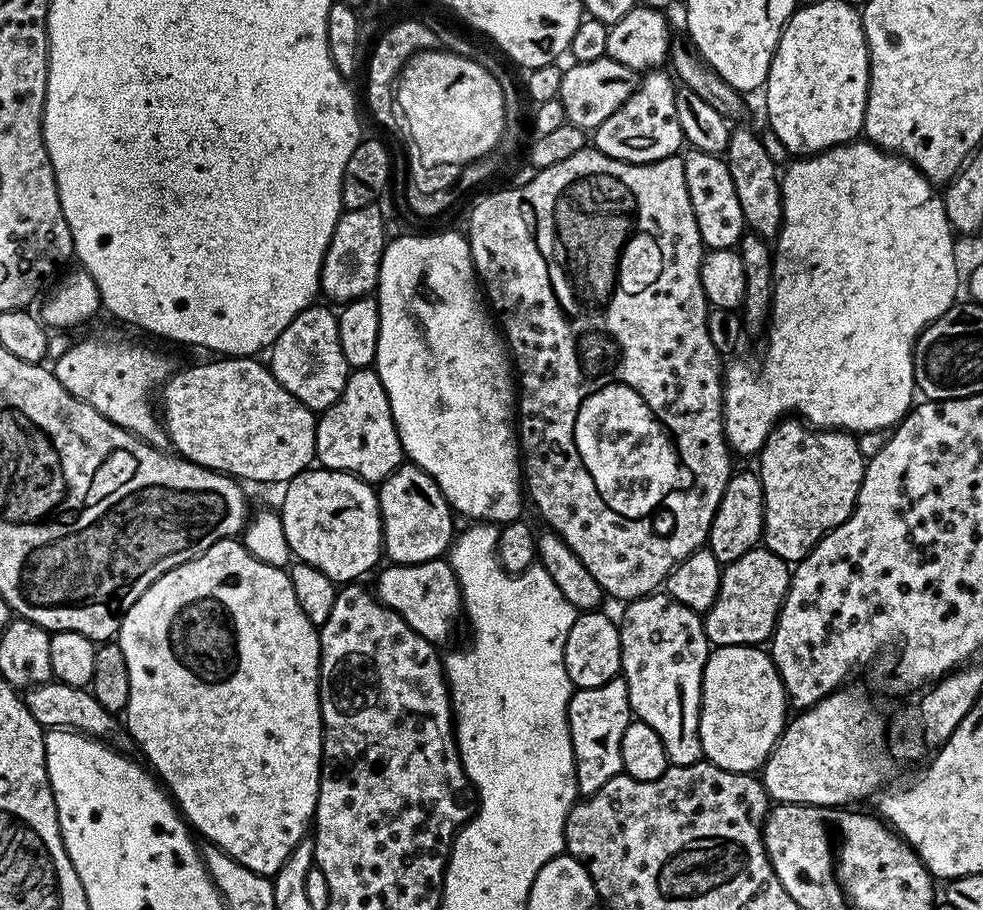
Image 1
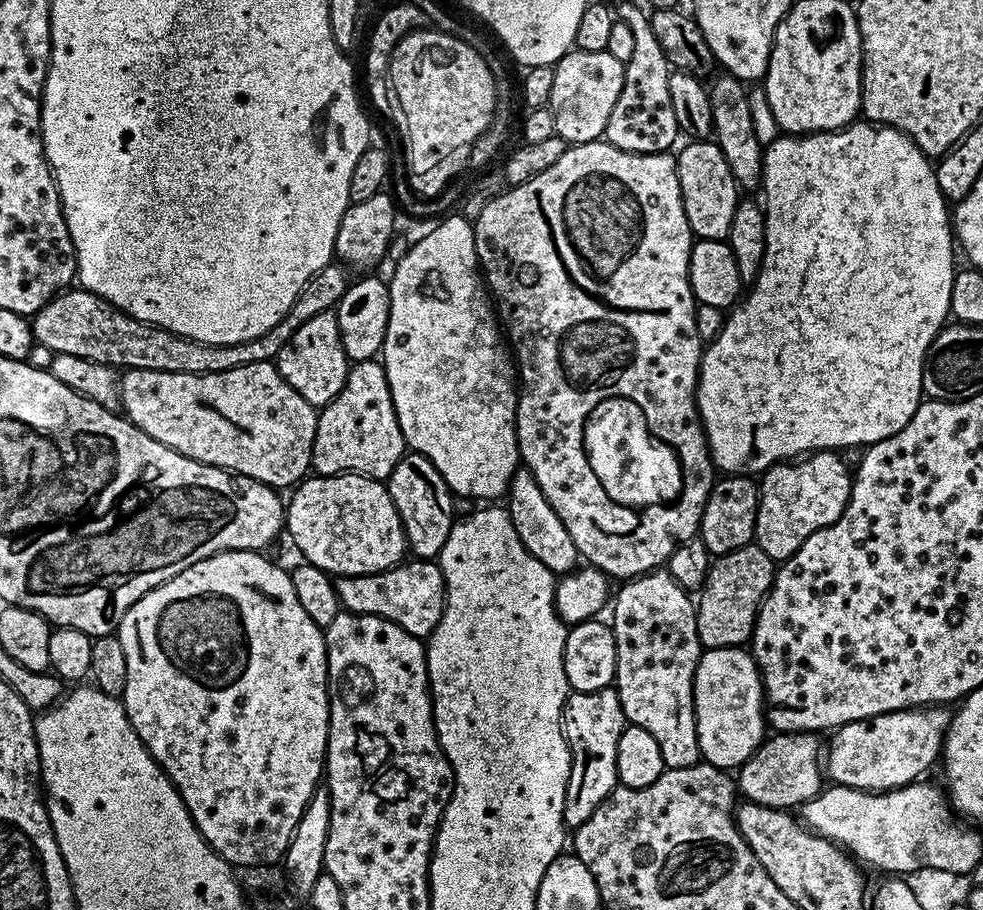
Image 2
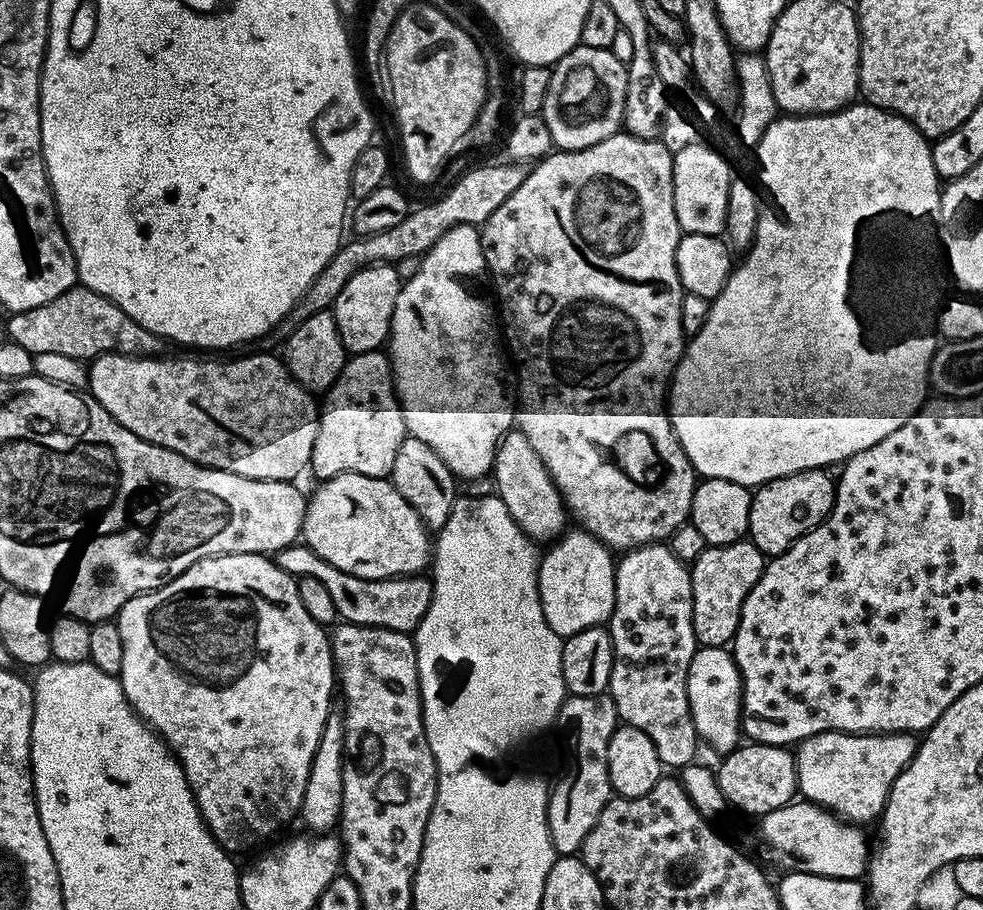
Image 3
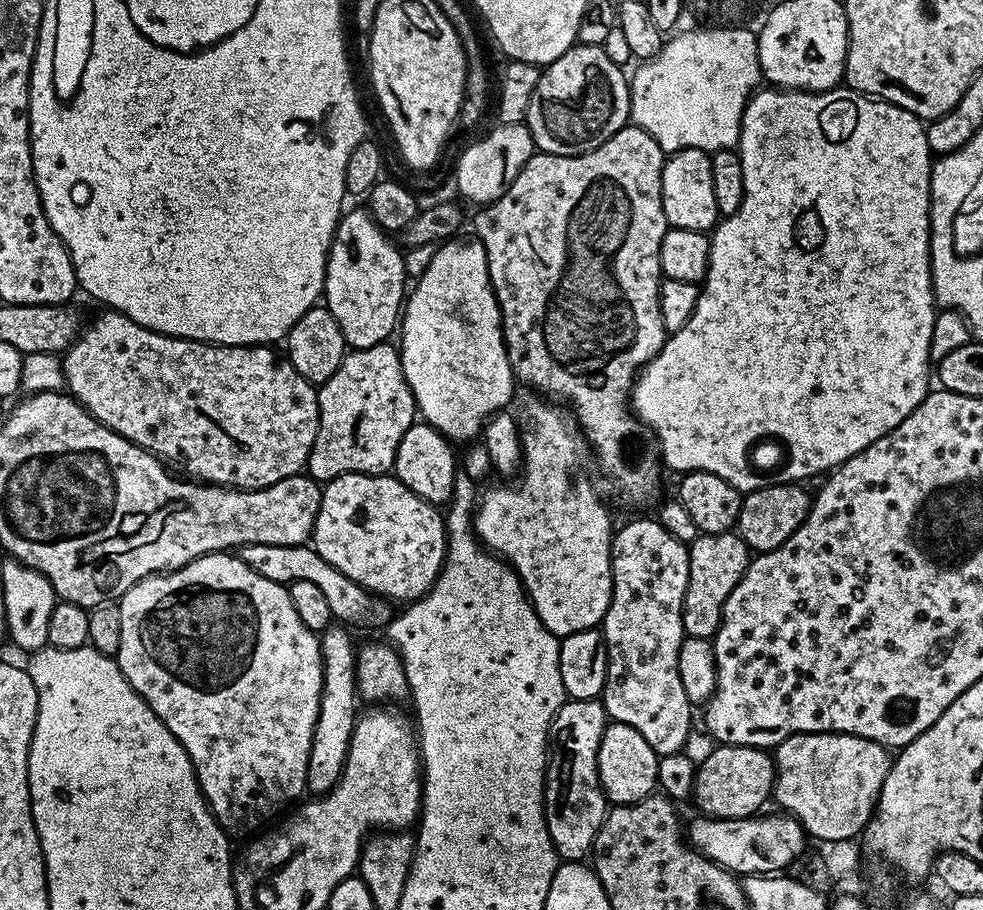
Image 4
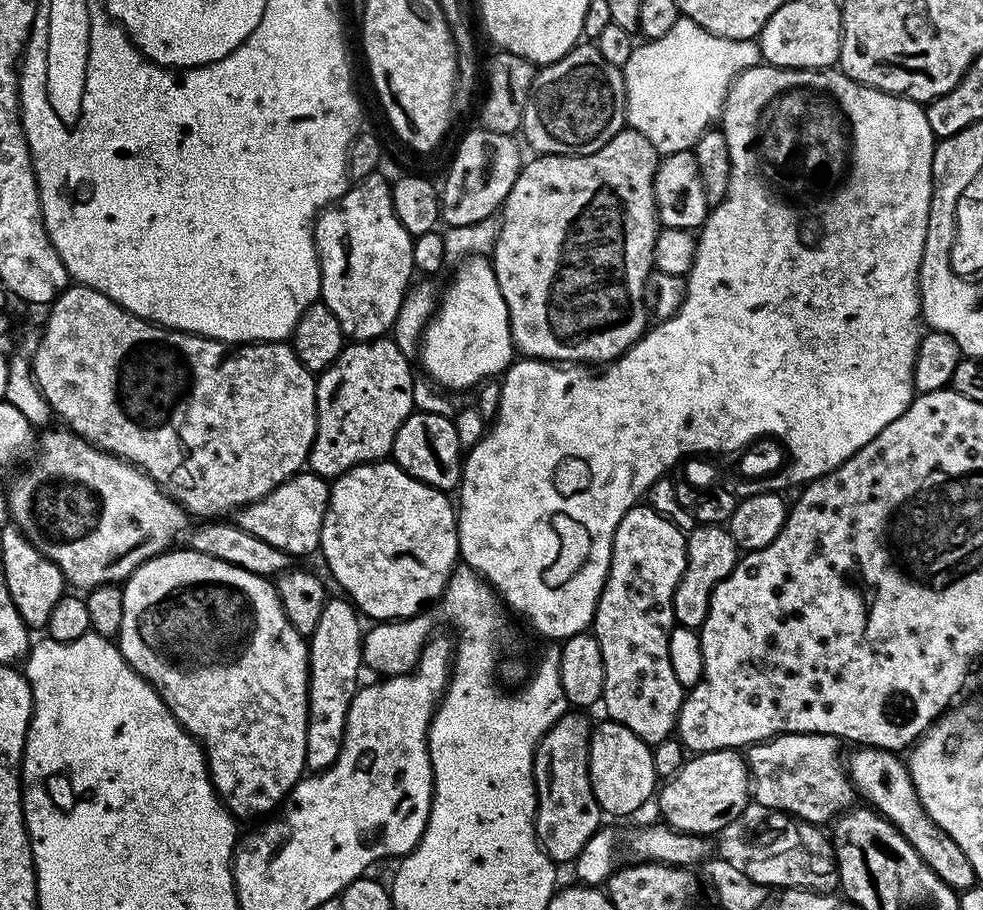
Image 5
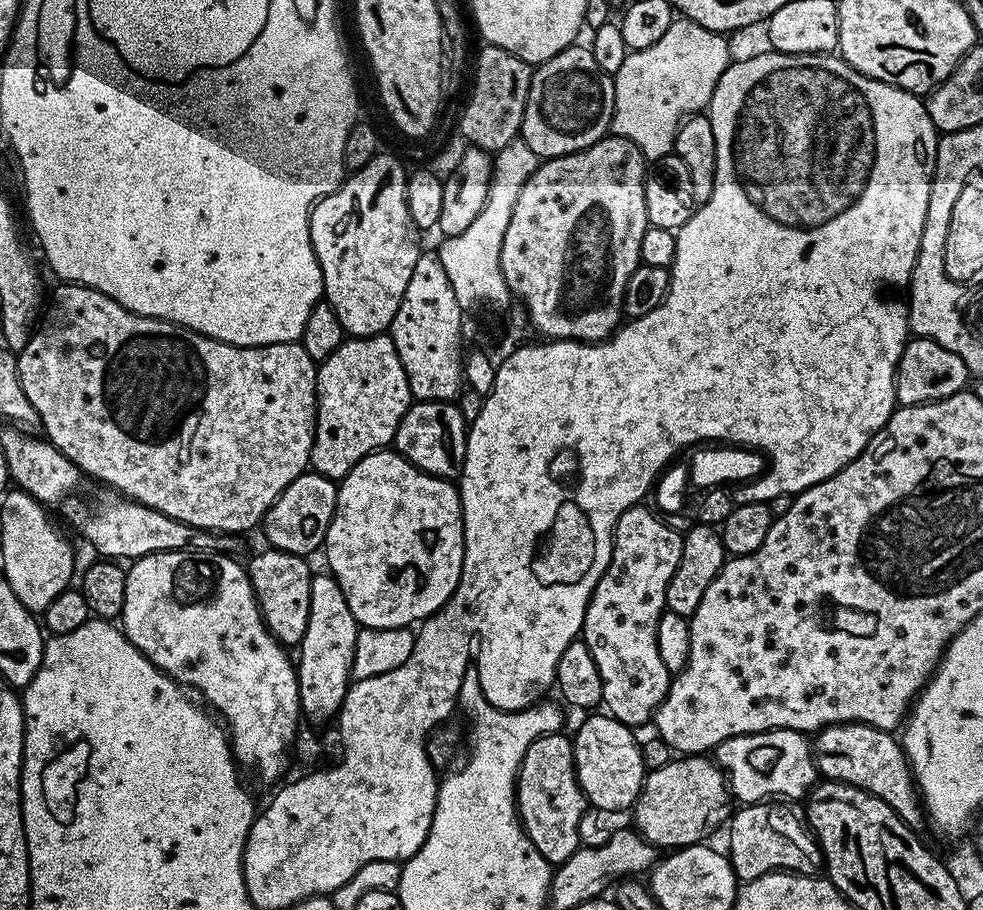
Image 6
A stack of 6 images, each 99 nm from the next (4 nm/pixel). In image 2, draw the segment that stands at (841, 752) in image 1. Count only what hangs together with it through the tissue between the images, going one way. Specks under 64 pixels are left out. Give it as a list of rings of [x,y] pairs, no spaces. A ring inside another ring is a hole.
[[[776,732],[769,735],[745,764],[738,769],[738,792],[745,801],[761,808],[799,809],[800,805],[815,798],[822,791],[822,740],[815,732]]]

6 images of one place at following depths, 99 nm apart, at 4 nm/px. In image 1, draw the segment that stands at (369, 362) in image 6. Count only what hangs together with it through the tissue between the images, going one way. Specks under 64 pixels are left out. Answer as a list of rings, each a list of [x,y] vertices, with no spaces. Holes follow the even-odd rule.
[[[357,368],[349,371],[348,381],[342,394],[329,408],[319,413],[316,422],[316,460],[333,472],[351,472],[361,480],[379,482],[385,480],[402,463],[400,439],[394,426],[390,402],[386,390],[372,368]]]

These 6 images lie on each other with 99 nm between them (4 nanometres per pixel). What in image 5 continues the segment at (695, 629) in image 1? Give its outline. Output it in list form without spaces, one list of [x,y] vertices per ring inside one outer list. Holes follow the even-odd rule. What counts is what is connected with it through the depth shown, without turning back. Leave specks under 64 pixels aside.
[[[647,506],[631,508],[622,518],[622,522],[618,522],[618,526],[616,527],[614,542],[612,543],[612,561],[608,567],[608,577],[604,583],[600,601],[596,604],[596,617],[592,619],[590,625],[591,631],[594,633],[596,641],[598,642],[598,646],[602,650],[602,666],[604,667],[604,695],[602,697],[602,708],[605,708],[605,710],[608,711],[607,715],[611,717],[611,719],[617,720],[619,724],[626,726],[634,734],[638,734],[638,738],[642,738],[649,746],[660,744],[675,733],[676,720],[680,717],[680,707],[682,706],[682,702],[686,695],[686,689],[681,686],[678,682],[678,677],[674,675],[674,666],[670,666],[670,646],[668,645],[668,634],[676,624],[676,615],[672,609],[674,590],[682,578],[685,566],[685,533],[680,532],[678,526],[666,522],[666,518],[662,518],[662,514],[658,514],[652,508]]]

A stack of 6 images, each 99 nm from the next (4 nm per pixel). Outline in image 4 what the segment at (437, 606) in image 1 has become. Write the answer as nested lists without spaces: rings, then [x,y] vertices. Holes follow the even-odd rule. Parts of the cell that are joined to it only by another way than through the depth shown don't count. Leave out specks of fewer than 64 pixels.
[[[307,543],[295,544],[294,546],[274,546],[273,544],[245,544],[239,549],[239,558],[250,566],[262,578],[270,578],[270,582],[278,582],[285,586],[294,582],[314,582],[326,594],[326,602],[330,602],[333,621],[344,626],[357,624],[360,628],[383,629],[394,617],[394,604],[391,600],[385,600],[374,592],[366,591],[358,582],[346,578],[342,570],[330,566],[322,554],[318,554],[315,547]]]

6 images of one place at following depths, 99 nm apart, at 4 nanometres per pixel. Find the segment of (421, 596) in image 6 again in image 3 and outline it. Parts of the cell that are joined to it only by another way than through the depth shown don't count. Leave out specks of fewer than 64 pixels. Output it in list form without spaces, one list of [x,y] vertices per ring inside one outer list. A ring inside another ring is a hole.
[[[347,472],[346,474],[338,474],[334,478],[323,481],[319,487],[320,489],[316,493],[311,493],[308,496],[308,509],[304,515],[302,540],[303,543],[314,550],[314,554],[326,558],[326,562],[330,562],[330,566],[338,566],[338,570],[342,570],[346,574],[354,574],[359,580],[390,580],[393,576],[420,574],[429,567],[434,547],[433,541],[430,539],[430,529],[424,525],[422,518],[418,518],[418,510],[414,510],[414,506],[410,506],[410,502],[406,502],[406,498],[402,498],[402,494],[398,494],[398,490],[392,485],[391,479]]]

